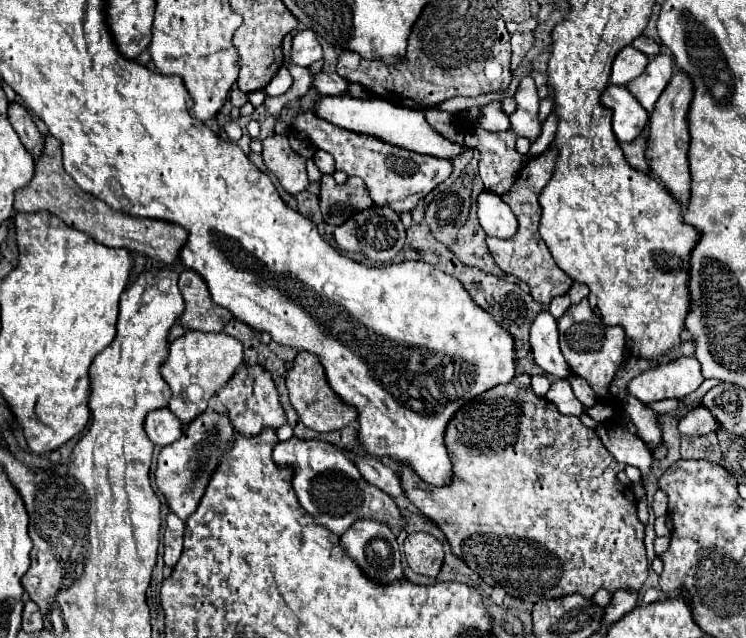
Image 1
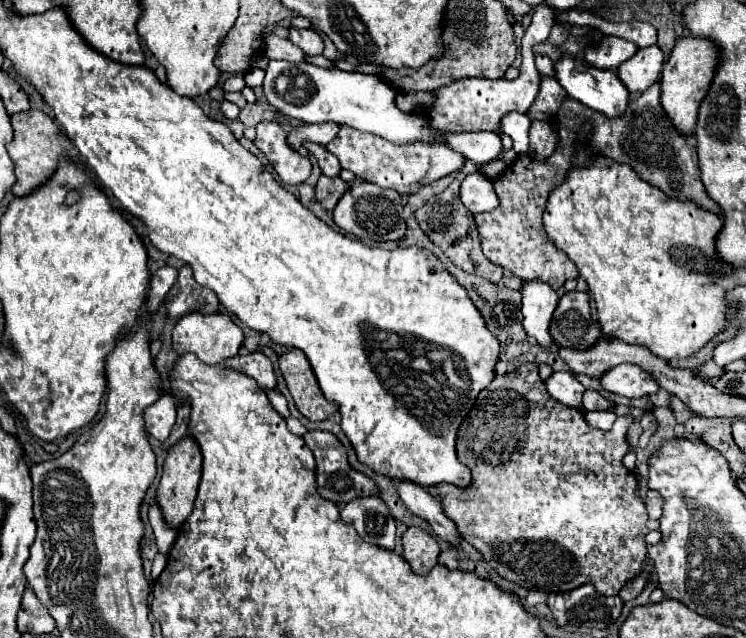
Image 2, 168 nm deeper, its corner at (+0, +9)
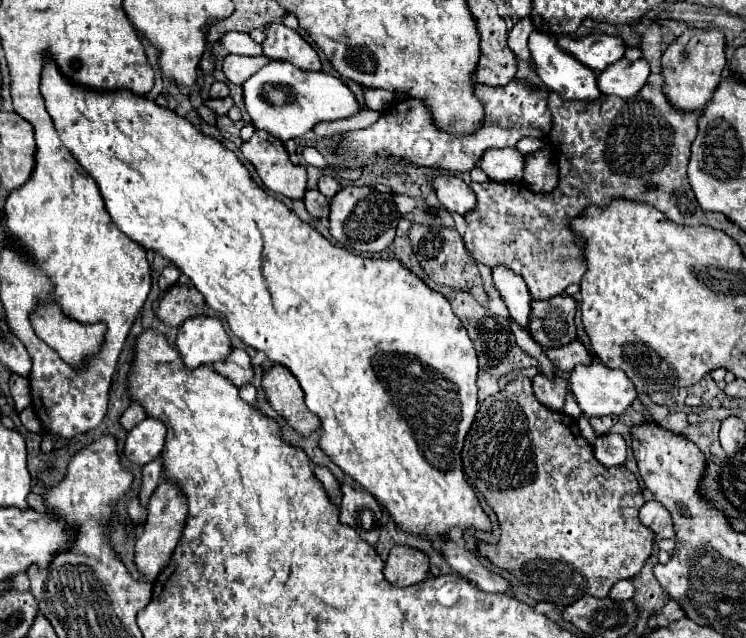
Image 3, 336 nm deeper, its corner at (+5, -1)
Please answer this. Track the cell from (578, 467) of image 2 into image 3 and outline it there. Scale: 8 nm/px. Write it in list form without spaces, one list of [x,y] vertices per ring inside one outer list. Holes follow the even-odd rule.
[[[518,376],[516,380],[508,382],[504,390],[500,390],[494,396],[488,396],[484,402],[480,402],[478,414],[476,414],[476,418],[472,422],[472,428],[470,428],[470,432],[466,436],[466,442],[464,442],[462,466],[464,466],[464,472],[468,476],[468,482],[474,484],[486,496],[486,502],[494,510],[494,514],[498,518],[498,524],[500,524],[500,538],[498,538],[498,542],[494,542],[494,544],[488,544],[488,542],[478,544],[478,554],[488,558],[494,566],[506,570],[520,584],[524,584],[528,588],[528,596],[534,598],[536,602],[552,602],[552,604],[564,608],[564,606],[570,606],[576,598],[582,598],[586,594],[594,596],[594,598],[608,598],[612,586],[618,580],[636,576],[640,572],[640,568],[644,566],[646,558],[652,554],[654,534],[652,534],[650,528],[642,526],[642,522],[638,520],[638,510],[644,504],[644,500],[642,500],[642,494],[640,494],[640,488],[638,488],[638,482],[636,482],[634,474],[630,470],[626,470],[624,466],[618,466],[618,468],[602,466],[596,460],[596,456],[594,456],[594,448],[588,446],[588,442],[580,436],[576,420],[570,418],[564,412],[550,410],[550,408],[542,406],[536,400],[536,396],[534,396],[532,380],[526,378],[526,376]]]

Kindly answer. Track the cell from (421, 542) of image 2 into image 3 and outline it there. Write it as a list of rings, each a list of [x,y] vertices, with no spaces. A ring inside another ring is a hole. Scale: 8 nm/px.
[[[394,546],[388,554],[384,576],[394,586],[412,586],[426,578],[430,570],[428,556],[410,546]]]

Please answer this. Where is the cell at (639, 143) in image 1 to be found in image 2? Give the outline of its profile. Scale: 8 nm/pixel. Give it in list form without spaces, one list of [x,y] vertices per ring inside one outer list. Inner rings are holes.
[[[655,82],[655,86],[651,86],[643,94],[631,92],[627,110],[619,118],[607,118],[573,98],[565,98],[557,112],[559,146],[553,152],[553,156],[545,162],[537,162],[529,154],[521,154],[511,166],[507,166],[507,170],[499,178],[493,180],[493,188],[499,196],[499,208],[483,214],[473,214],[483,254],[493,264],[511,270],[515,276],[525,280],[543,280],[553,290],[563,288],[563,284],[569,278],[577,278],[577,268],[567,258],[567,254],[563,254],[563,250],[559,252],[551,238],[547,238],[541,218],[551,190],[555,190],[567,178],[567,172],[571,168],[591,166],[591,160],[595,156],[615,158],[615,162],[635,168],[641,180],[663,190],[667,196],[675,200],[691,200],[703,210],[721,214],[719,204],[707,196],[699,176],[695,134],[685,136],[679,134],[679,130],[675,130],[673,122],[667,120],[659,96],[659,82]],[[585,122],[591,122],[591,130],[587,138],[579,144],[577,136]]]

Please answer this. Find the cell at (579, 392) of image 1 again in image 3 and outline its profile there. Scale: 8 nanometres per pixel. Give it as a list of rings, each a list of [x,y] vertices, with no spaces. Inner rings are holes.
[[[594,416],[594,418],[590,418],[590,424],[592,424],[592,428],[594,430],[598,430],[600,434],[604,434],[604,432],[608,432],[610,430],[610,426],[614,426],[618,422],[618,416]]]

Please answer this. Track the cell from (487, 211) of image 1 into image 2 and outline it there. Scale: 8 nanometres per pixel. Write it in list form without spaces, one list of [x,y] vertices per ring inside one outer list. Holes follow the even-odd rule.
[[[475,172],[475,174],[469,174],[463,182],[461,182],[461,194],[459,194],[461,202],[465,204],[465,208],[473,214],[479,214],[479,212],[489,212],[493,208],[499,206],[499,198],[493,190],[493,184],[491,180],[481,174],[481,172]]]

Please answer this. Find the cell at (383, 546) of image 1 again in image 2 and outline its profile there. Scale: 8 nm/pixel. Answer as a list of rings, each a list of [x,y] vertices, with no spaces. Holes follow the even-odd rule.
[[[379,496],[347,502],[347,506],[341,506],[341,520],[351,524],[365,542],[393,550],[395,518]]]

